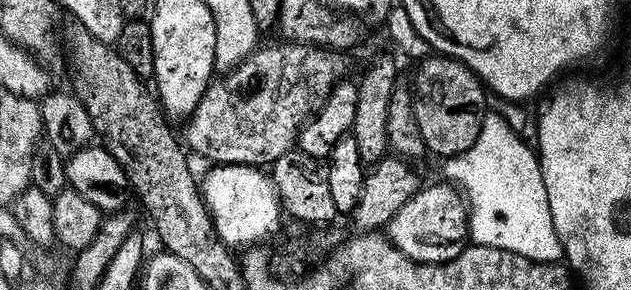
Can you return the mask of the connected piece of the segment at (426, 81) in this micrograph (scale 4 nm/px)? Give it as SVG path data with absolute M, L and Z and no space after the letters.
M431 55L419 62L416 78L410 81L414 119L418 119L418 131L422 131L425 150L437 153L440 159L456 157L470 147L484 126L490 106L484 98L485 86L472 70L460 61L443 55Z

